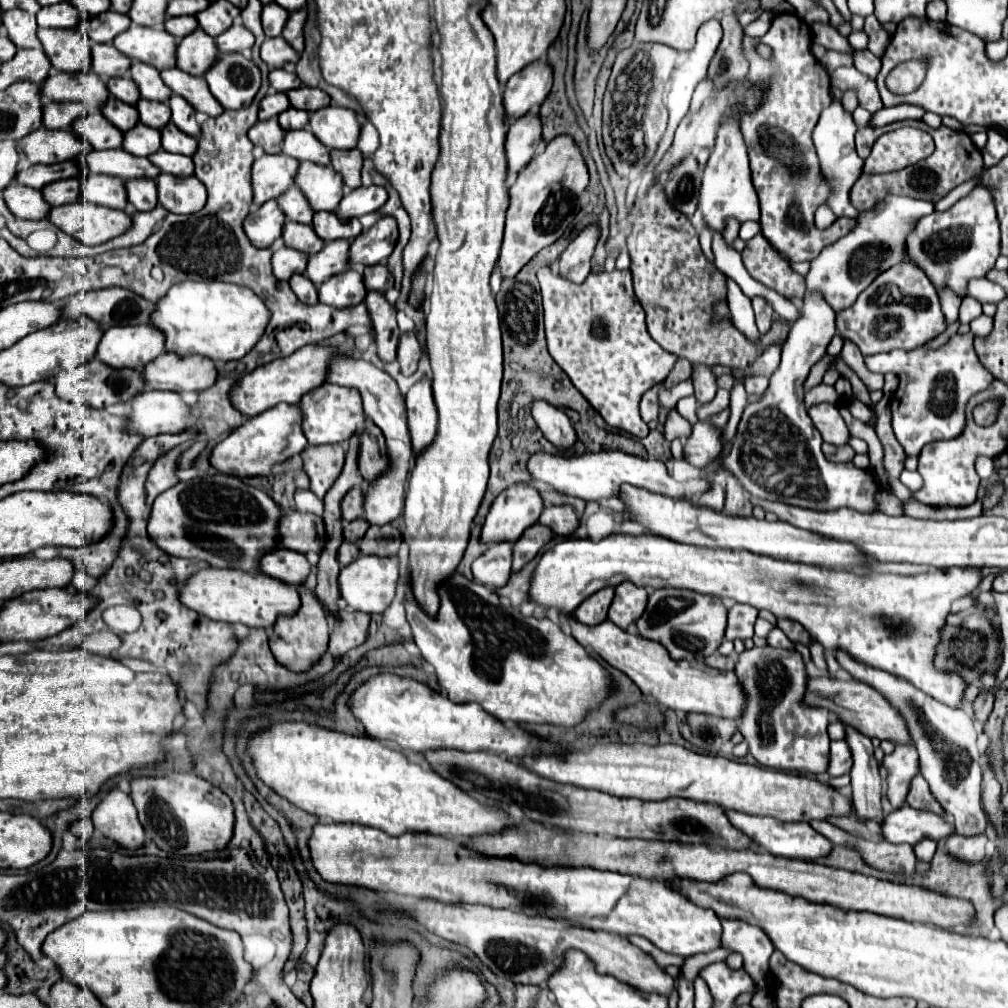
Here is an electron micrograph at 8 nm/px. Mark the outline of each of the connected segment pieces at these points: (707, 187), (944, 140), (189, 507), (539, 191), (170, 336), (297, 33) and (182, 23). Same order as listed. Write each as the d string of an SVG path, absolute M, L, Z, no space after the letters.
M727 116L721 122L721 128L717 132L717 142L715 148L707 160L707 166L703 170L703 186L701 186L701 204L699 210L709 224L711 230L723 232L723 224L727 216L735 216L739 222L753 220L759 222L759 204L757 204L757 194L751 184L751 174L749 174L749 156L747 156L747 146L739 128L741 118Z
M905 120L905 124L909 126L917 126L925 132L929 132L935 140L935 152L897 172L889 172L889 174L861 174L859 180L853 184L851 192L849 192L849 200L851 204L859 210L859 212L867 212L873 210L877 202L881 202L887 194L901 194L901 196L911 196L911 198L919 198L919 200L929 200L929 202L937 202L941 200L945 194L949 194L955 186L963 184L965 180L981 174L983 170L983 160L981 160L981 152L977 150L977 146L971 142L969 134L963 130L951 130L947 126L939 126L939 128L931 128L927 126L923 120Z
M213 474L189 482L177 482L173 488L157 496L147 530L149 536L155 540L155 544L169 556L203 560L215 568L261 572L259 568L261 558L279 544L279 520L281 520L281 508L265 490L241 482L237 476Z
M567 134L553 138L547 144L545 152L535 156L531 164L527 164L519 172L517 182L509 188L511 204L507 210L505 238L499 256L499 268L503 278L515 276L541 248L551 246L565 234L565 230L573 224L577 212L581 210L577 192L579 188L583 188L585 192L587 186L589 170L585 158L575 140Z
M219 280L211 282L181 282L175 284L153 312L153 326L165 332L167 352L179 356L201 354L211 360L241 360L263 336L271 312L265 302L251 288L227 284Z
M297 10L291 12L285 28L283 28L283 38L301 54L305 48L305 36L303 36L303 28L305 28L305 20L307 20L307 10Z
M181 16L181 18L167 18L165 22L165 30L171 32L177 38L185 38L187 34L191 34L197 28L197 20L195 16Z

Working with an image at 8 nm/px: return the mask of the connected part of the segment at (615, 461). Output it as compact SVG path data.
M609 450L609 452L585 452L581 456L573 454L573 452L557 452L557 454L545 454L545 452L537 452L529 458L527 464L531 476L535 480L547 482L551 486L555 486L557 490L561 490L563 494L569 496L577 496L583 500L607 500L607 498L617 498L621 492L623 484L631 484L635 488L645 488L649 492L655 494L663 494L669 496L673 500L691 500L695 494L699 492L707 492L711 488L711 484L707 480L687 480L687 482L677 482L669 476L667 468L663 462L659 460L643 460L639 456L621 452L621 450Z

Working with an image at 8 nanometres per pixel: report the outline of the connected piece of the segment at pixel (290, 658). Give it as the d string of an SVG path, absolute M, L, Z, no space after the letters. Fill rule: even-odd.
M297 586L301 594L301 610L295 616L281 616L275 622L273 636L269 638L269 646L273 656L281 666L285 666L291 672L307 672L321 660L321 656L327 652L327 642L329 642L329 626L327 626L327 616L321 604L317 604L317 598L303 586Z

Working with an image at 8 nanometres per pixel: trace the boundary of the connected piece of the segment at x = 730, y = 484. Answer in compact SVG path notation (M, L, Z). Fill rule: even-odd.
M727 476L727 496L725 496L725 506L723 514L727 516L751 516L751 504L749 504L749 494L733 480L733 476Z

